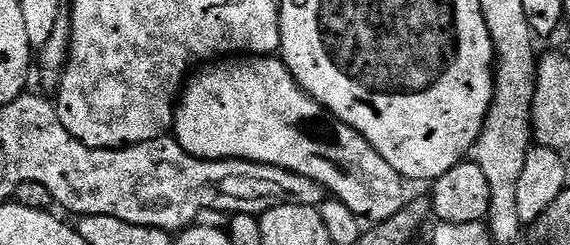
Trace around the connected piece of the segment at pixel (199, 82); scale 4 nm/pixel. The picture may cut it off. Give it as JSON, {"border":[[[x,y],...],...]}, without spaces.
{"border":[[[244,54],[239,58],[224,58],[209,63],[200,70],[197,76],[192,74],[187,77],[174,108],[171,131],[182,150],[203,160],[249,160],[282,166],[284,170],[302,174],[302,178],[310,178],[322,186],[329,197],[345,204],[364,222],[394,218],[394,214],[405,207],[405,185],[390,162],[386,162],[386,158],[382,158],[378,150],[374,150],[374,146],[362,138],[362,134],[325,112],[324,107],[297,84],[281,59],[272,54]]]}

